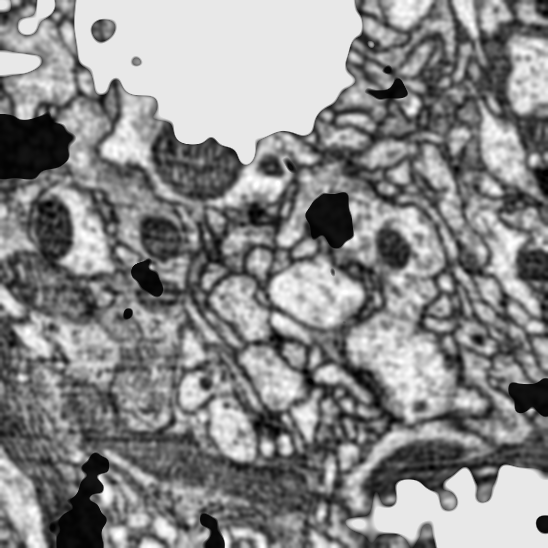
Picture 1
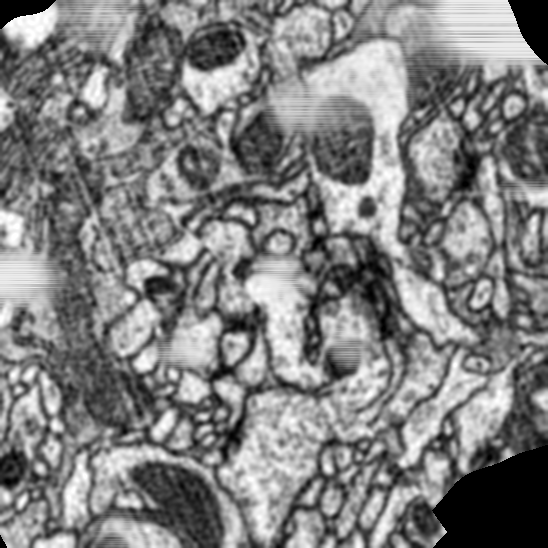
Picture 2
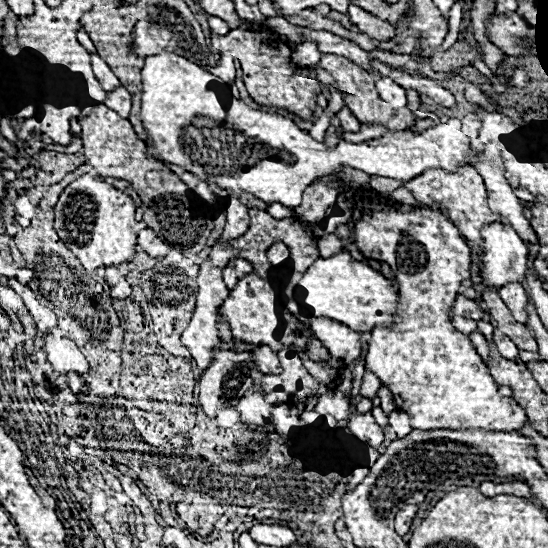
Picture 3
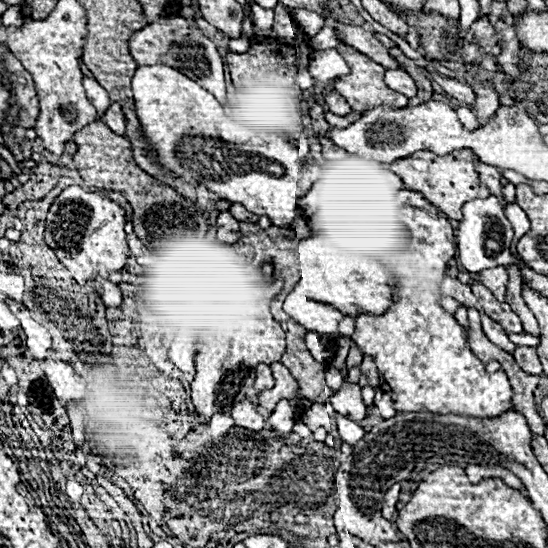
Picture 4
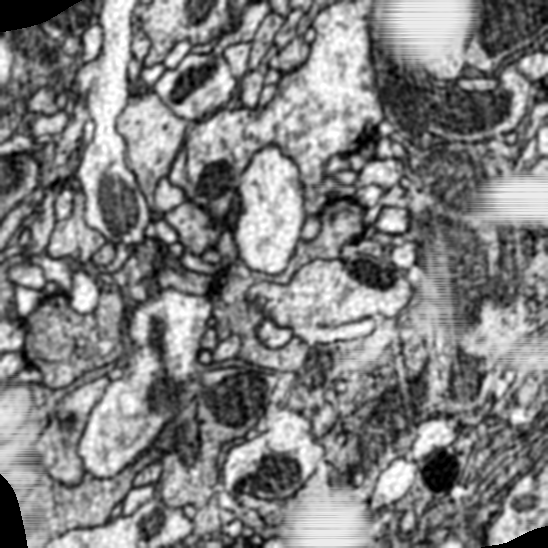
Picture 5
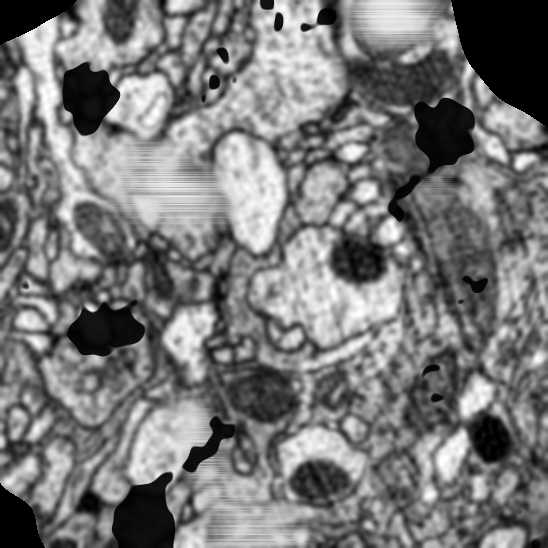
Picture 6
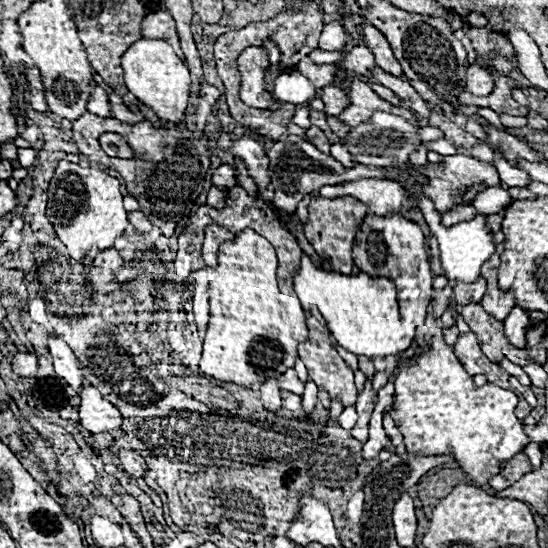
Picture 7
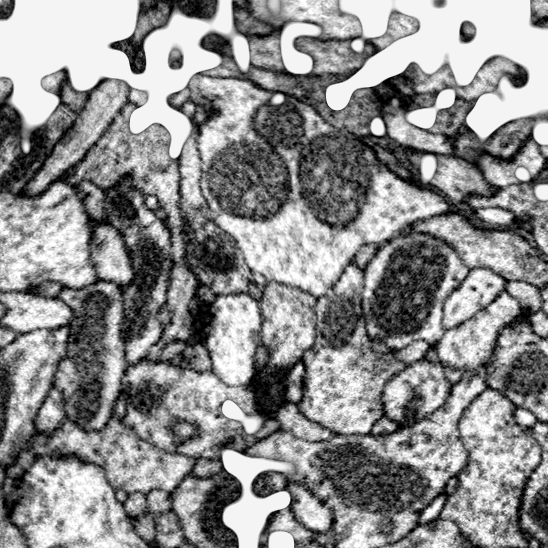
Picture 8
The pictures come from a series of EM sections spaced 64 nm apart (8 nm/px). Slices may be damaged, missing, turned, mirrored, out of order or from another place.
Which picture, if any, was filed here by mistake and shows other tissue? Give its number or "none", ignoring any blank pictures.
8

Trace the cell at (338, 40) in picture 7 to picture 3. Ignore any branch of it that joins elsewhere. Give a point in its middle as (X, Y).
(305, 54)

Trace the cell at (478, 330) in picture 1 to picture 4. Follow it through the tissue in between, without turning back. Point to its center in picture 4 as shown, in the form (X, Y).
(498, 336)

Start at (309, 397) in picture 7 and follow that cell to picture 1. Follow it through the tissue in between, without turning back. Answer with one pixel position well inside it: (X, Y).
(267, 449)

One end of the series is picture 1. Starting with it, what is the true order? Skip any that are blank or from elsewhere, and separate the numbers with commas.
1, 2, 3, 4, 5, 6, 7

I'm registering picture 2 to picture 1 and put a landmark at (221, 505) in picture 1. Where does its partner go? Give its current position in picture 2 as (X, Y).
(57, 351)

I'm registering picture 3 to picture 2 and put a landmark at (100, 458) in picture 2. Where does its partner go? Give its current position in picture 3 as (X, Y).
(352, 523)

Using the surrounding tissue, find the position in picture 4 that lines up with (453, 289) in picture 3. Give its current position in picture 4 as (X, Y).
(437, 269)

